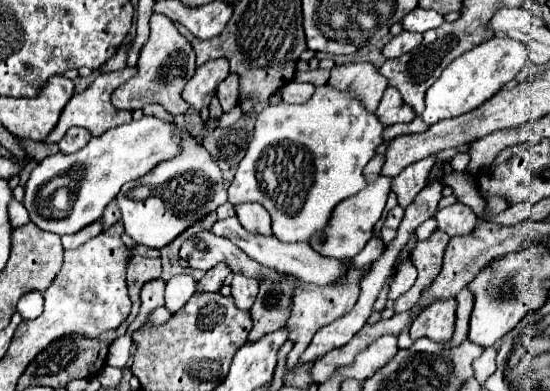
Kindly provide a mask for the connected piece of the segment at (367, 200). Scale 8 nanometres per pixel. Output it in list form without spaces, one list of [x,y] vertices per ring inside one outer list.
[[[377,154],[373,156],[373,160],[367,162],[365,166],[365,180],[367,186],[365,190],[357,192],[351,198],[345,198],[341,204],[337,204],[337,208],[333,210],[333,220],[329,222],[329,230],[325,230],[325,238],[323,240],[309,240],[309,244],[323,256],[331,256],[331,258],[339,258],[339,260],[351,260],[357,252],[363,250],[363,246],[367,244],[367,240],[373,236],[373,226],[377,224],[377,220],[381,218],[381,212],[385,208],[387,196],[391,192],[391,176],[383,176],[381,174],[381,166],[385,164],[385,156]]]

